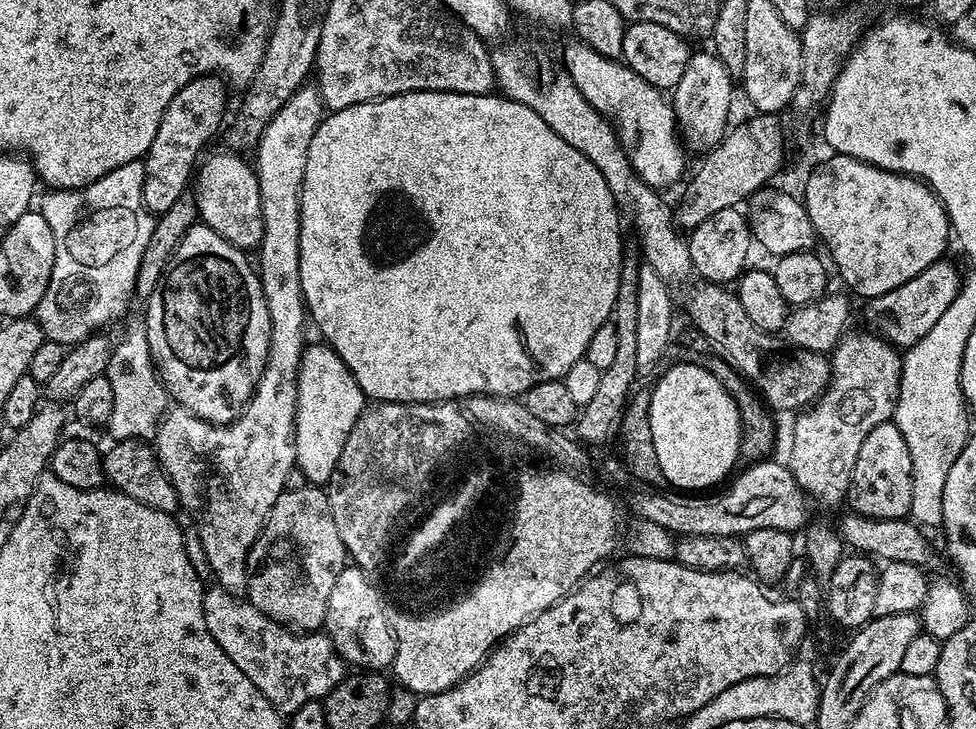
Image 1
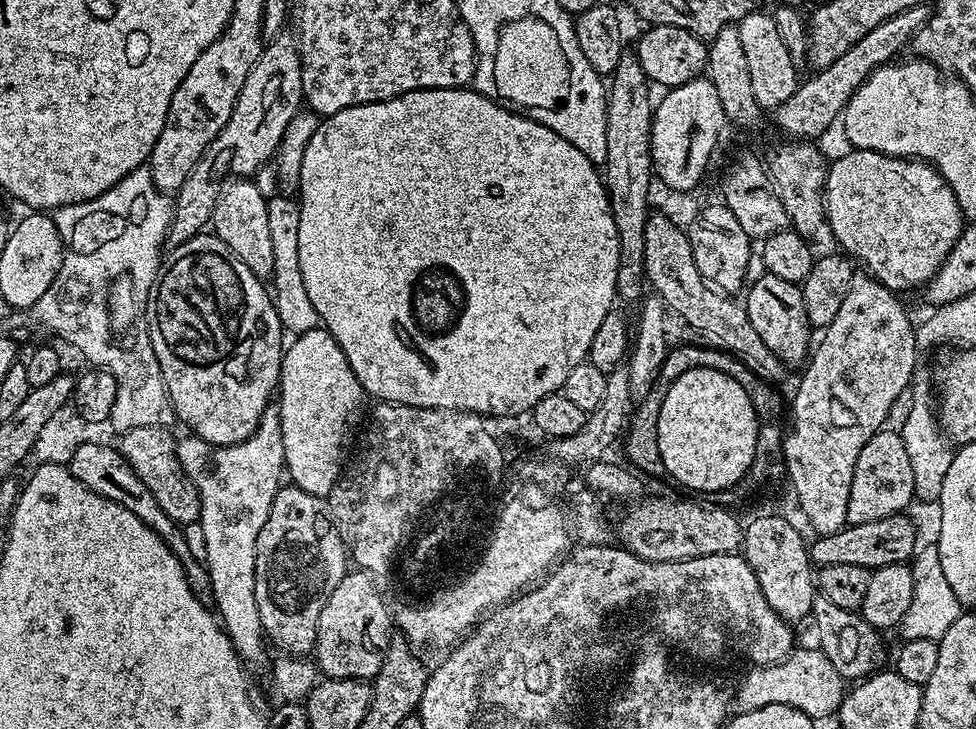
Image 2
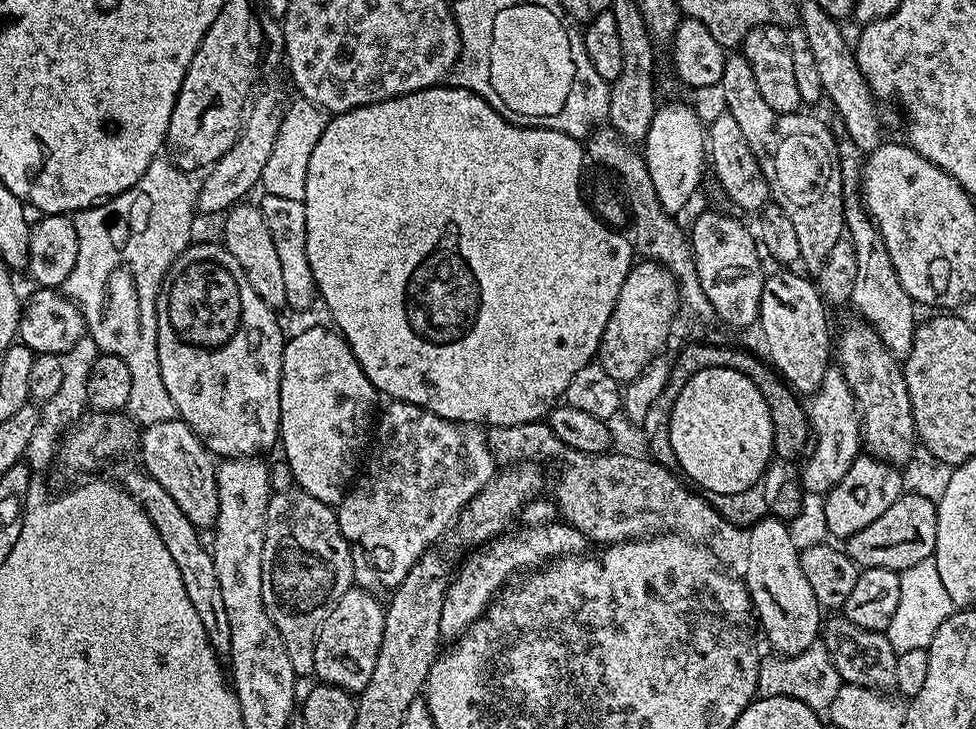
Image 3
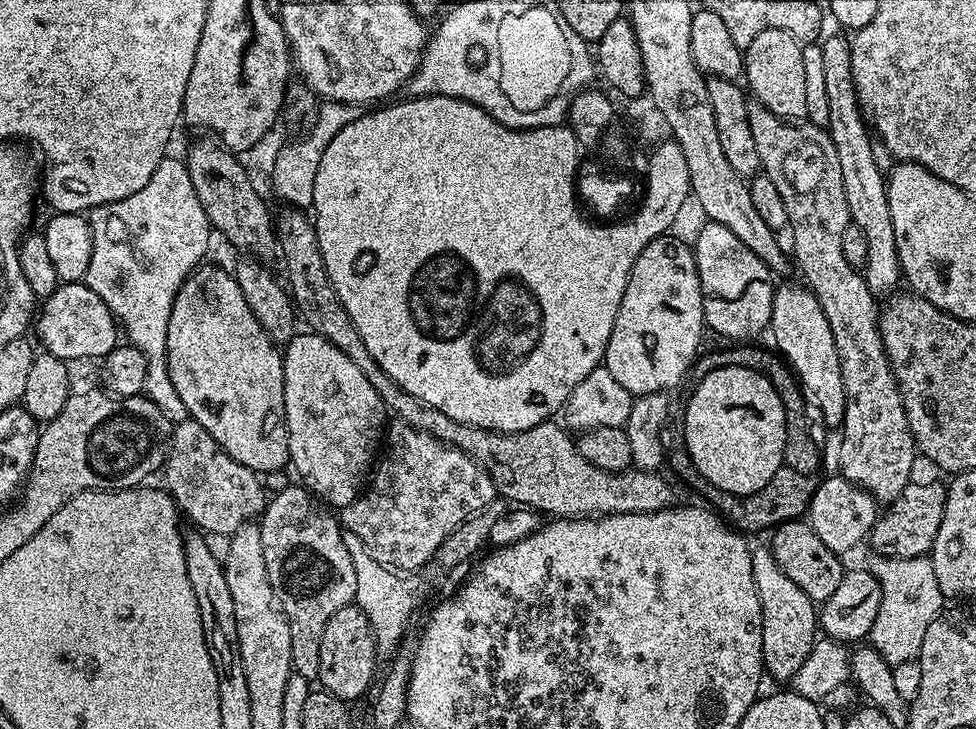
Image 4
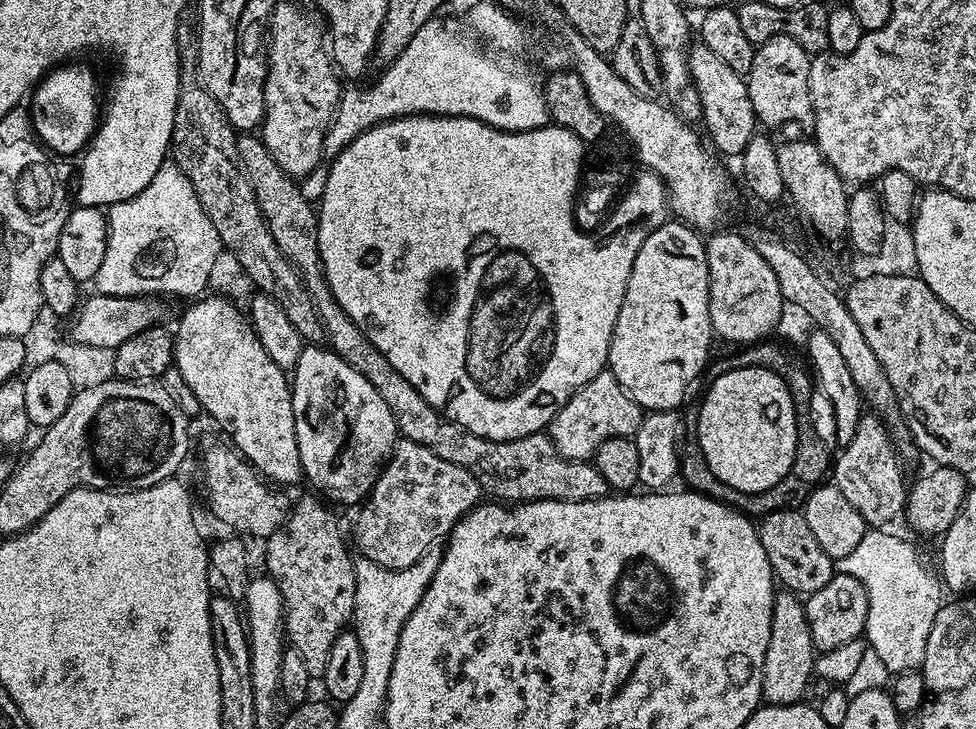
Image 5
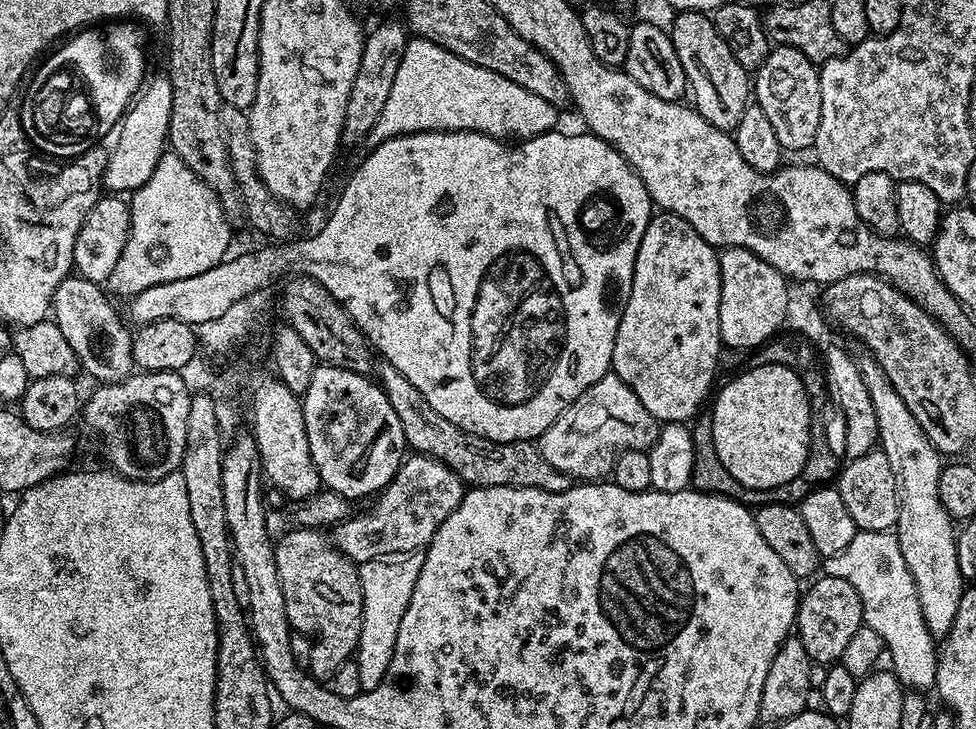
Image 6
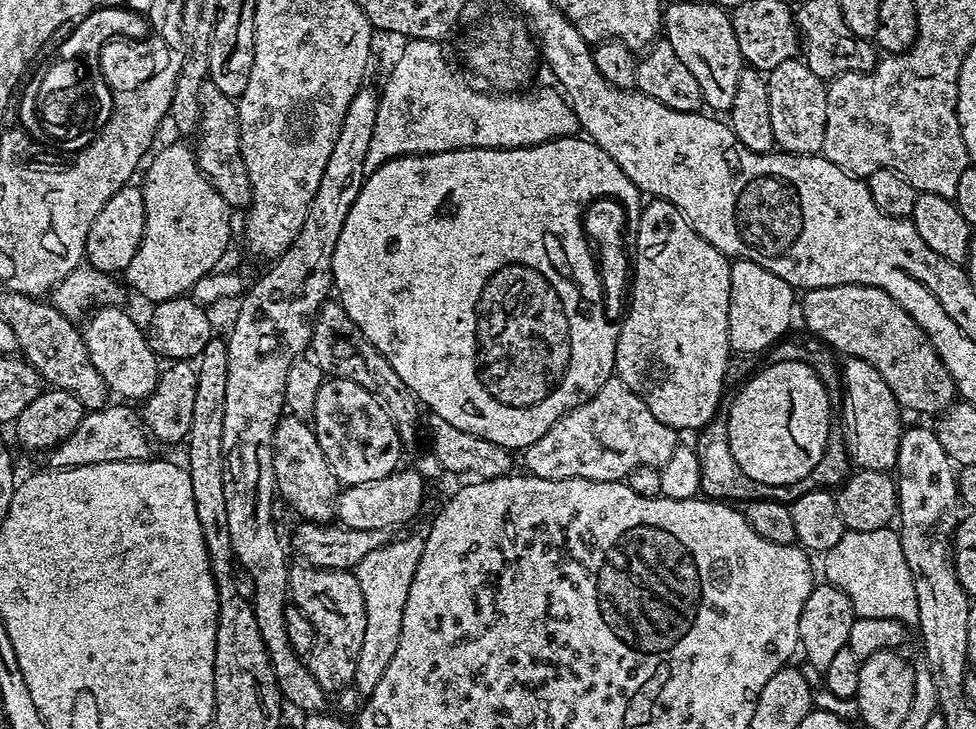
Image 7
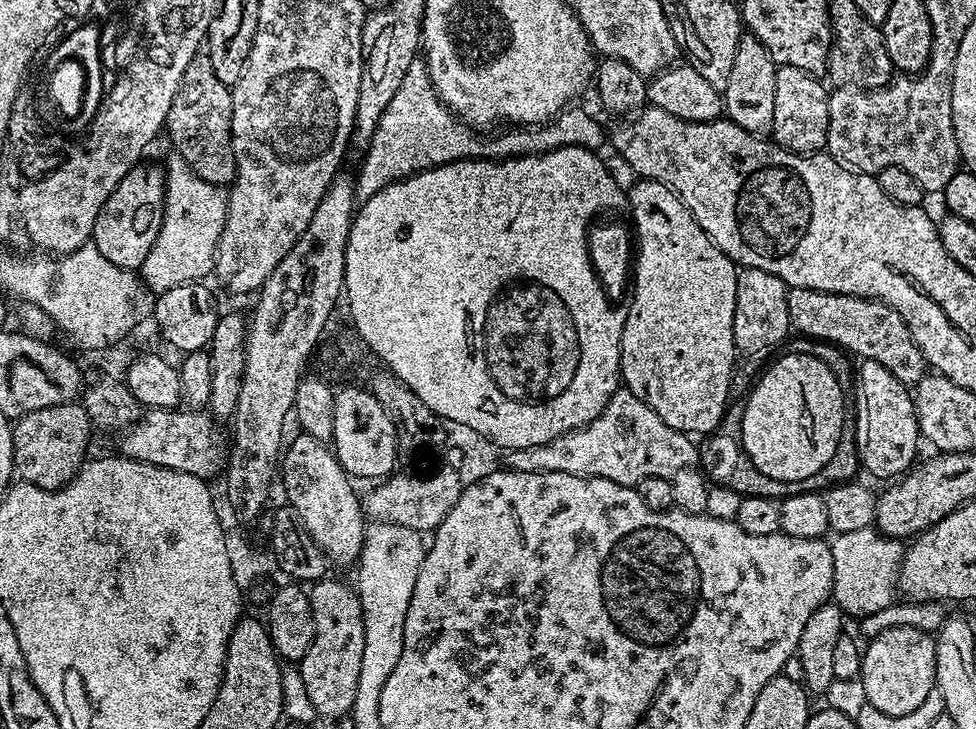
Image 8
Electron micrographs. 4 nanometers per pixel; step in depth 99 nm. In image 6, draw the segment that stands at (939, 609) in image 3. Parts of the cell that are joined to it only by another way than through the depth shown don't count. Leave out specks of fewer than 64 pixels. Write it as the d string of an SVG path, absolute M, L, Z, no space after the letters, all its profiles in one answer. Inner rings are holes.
M857 531L846 550L823 557L822 572L826 576L846 578L846 582L858 590L858 598L862 598L863 627L875 630L882 638L887 659L892 659L891 671L896 673L905 689L931 689L936 682L938 644L926 626L926 618L922 618L918 590L906 566L906 558L902 558L895 531Z

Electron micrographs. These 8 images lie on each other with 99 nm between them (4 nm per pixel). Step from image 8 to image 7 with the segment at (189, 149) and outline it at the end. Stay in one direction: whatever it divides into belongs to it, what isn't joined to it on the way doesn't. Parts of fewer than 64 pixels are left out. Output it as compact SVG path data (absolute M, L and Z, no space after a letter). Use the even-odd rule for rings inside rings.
M206 82L200 91L200 119L198 135L195 137L194 153L196 162L204 177L222 194L229 208L247 209L252 202L250 174L246 174L246 162L242 162L240 153L240 123L238 122L237 101L231 96L222 94L218 86Z

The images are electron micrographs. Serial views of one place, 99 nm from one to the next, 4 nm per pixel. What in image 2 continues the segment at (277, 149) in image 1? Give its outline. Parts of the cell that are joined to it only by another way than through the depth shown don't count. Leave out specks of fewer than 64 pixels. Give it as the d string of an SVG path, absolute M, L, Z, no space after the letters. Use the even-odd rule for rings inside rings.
M269 406L262 414L255 434L237 444L222 446L191 434L185 437L185 440L176 441L176 457L200 495L198 523L206 533L203 563L212 587L210 600L214 608L216 603L218 619L241 661L256 664L263 658L266 645L262 618L258 618L258 602L254 602L256 547L258 534L262 526L266 526L270 506L281 489L278 474L285 469L280 409Z

